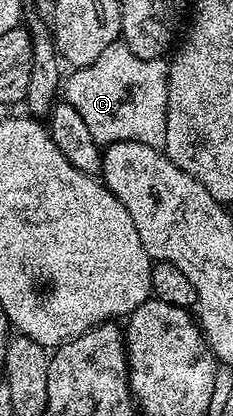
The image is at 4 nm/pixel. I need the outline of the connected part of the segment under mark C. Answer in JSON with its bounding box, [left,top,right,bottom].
[65,42,168,147]

